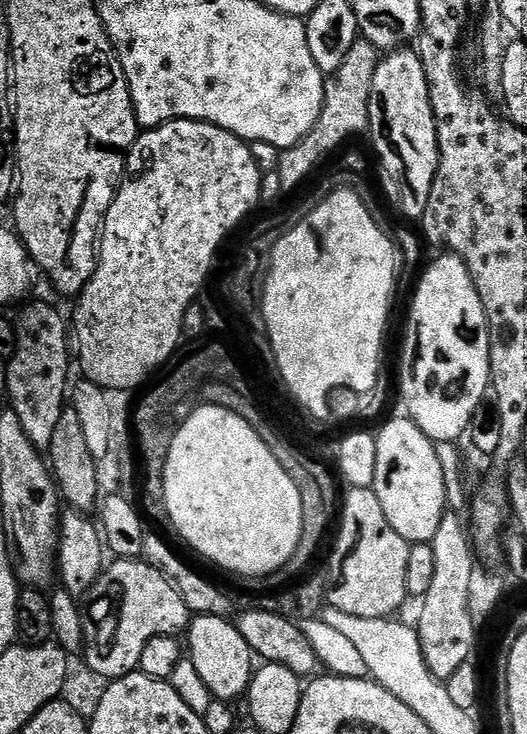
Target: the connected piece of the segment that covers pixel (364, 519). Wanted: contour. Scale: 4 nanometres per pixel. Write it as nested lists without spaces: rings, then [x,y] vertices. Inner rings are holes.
[[[348,488],[345,493],[340,529],[336,532],[336,545],[326,571],[327,607],[354,618],[382,620],[395,617],[404,600],[409,599],[406,565],[412,545],[386,522],[382,502],[378,502],[372,488]]]

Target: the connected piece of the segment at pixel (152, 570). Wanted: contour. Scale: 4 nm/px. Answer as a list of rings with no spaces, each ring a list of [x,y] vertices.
[[[113,559],[98,582],[83,597],[84,647],[82,660],[108,682],[129,676],[140,667],[142,649],[150,638],[187,633],[190,613],[182,594],[154,565],[143,559]]]

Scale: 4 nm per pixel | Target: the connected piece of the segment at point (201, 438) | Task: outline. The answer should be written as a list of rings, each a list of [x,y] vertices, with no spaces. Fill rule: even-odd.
[[[204,404],[183,417],[181,424],[184,425],[175,429],[172,445],[168,451],[168,459],[164,461],[166,510],[172,519],[174,532],[177,532],[198,555],[205,556],[210,563],[217,564],[218,567],[225,568],[228,572],[237,572],[240,578],[259,578],[278,571],[292,557],[302,538],[302,497],[298,495],[298,486],[294,486],[290,474],[286,474],[286,470],[278,462],[278,458],[274,458],[270,446],[266,446],[266,442],[262,442],[260,435],[238,414],[213,404]]]

